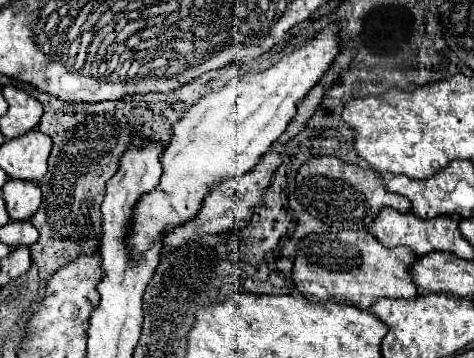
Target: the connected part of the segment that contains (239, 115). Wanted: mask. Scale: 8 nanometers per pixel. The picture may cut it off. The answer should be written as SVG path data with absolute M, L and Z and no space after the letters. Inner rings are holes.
M328 26L318 38L298 46L266 72L242 80L236 78L222 90L204 96L172 126L172 142L160 158L164 168L160 184L154 192L142 196L134 208L134 232L130 234L132 252L146 252L158 234L194 218L212 184L230 176L244 176L258 164L262 154L284 134L298 110L298 102L320 82L336 58L336 32L336 26Z

